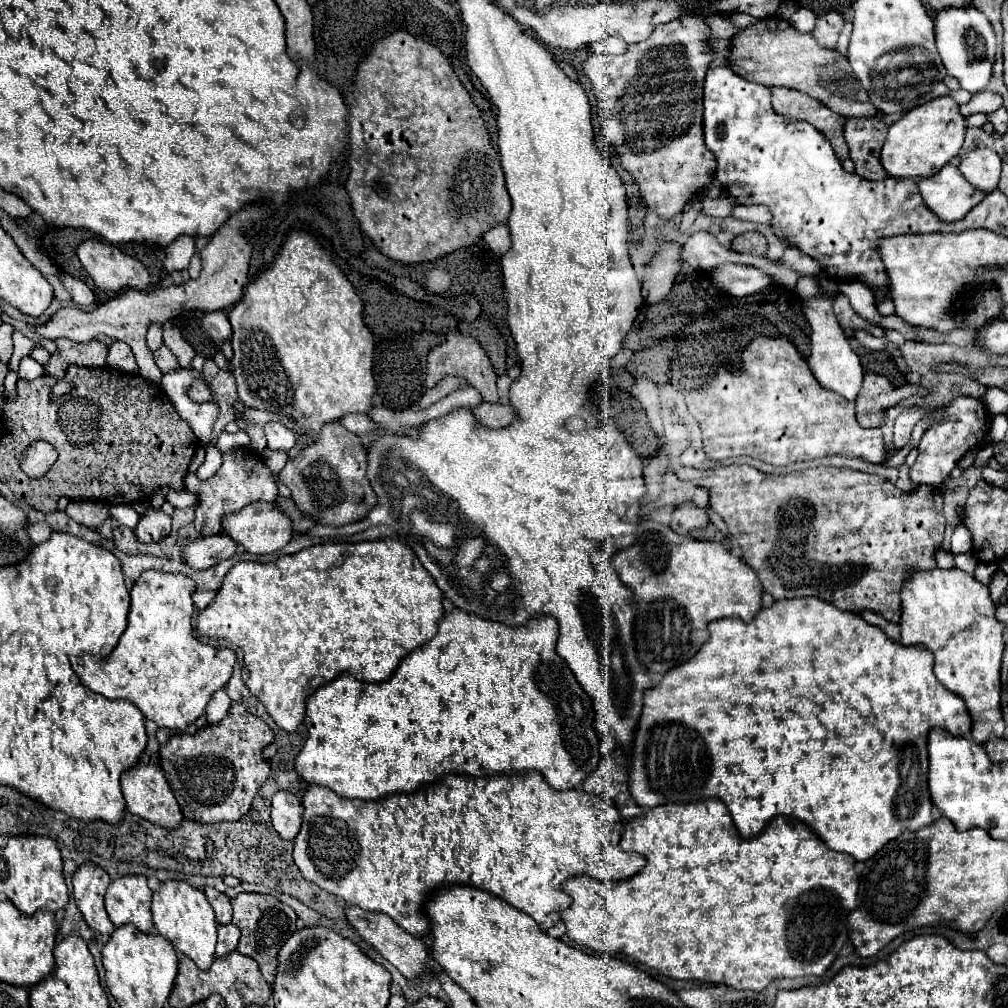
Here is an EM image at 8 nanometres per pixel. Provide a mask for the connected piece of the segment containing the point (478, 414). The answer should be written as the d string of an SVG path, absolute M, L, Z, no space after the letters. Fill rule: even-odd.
M480 402L478 406L470 408L476 422L486 428L502 428L508 426L514 420L514 410L510 410L510 404L488 404Z

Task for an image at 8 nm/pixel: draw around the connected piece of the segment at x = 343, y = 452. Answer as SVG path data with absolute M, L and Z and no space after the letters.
M332 422L322 428L316 444L310 444L294 458L288 458L278 476L290 488L292 502L304 516L322 526L344 526L364 520L376 504L376 494L366 478L366 468L368 456L360 438L342 424Z

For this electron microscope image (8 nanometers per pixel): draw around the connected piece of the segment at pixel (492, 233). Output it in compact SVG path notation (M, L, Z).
M498 224L492 230L488 230L483 236L483 242L486 248L494 256L503 256L511 247L510 232L506 224Z

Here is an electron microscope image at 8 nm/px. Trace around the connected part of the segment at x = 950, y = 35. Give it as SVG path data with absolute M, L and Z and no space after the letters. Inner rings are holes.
M974 6L946 8L938 12L934 18L934 34L936 34L936 48L942 56L948 74L954 76L960 82L960 86L970 94L982 92L984 86L990 82L996 52L996 36L990 20Z

